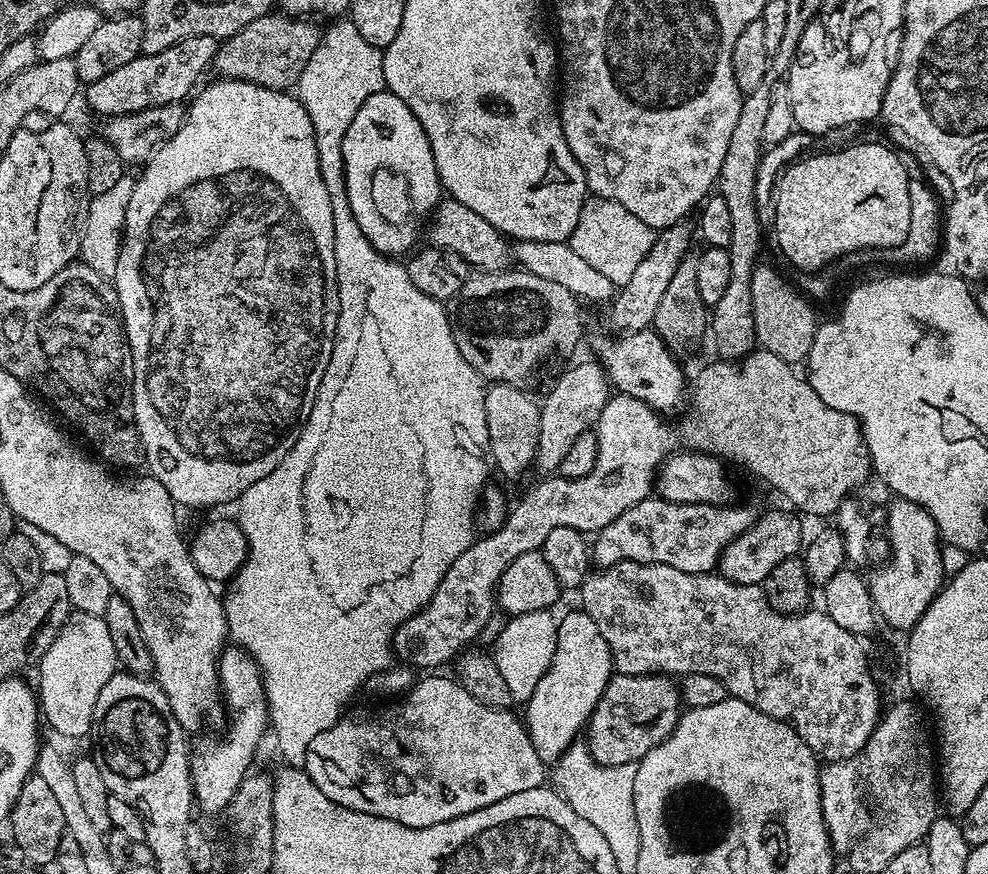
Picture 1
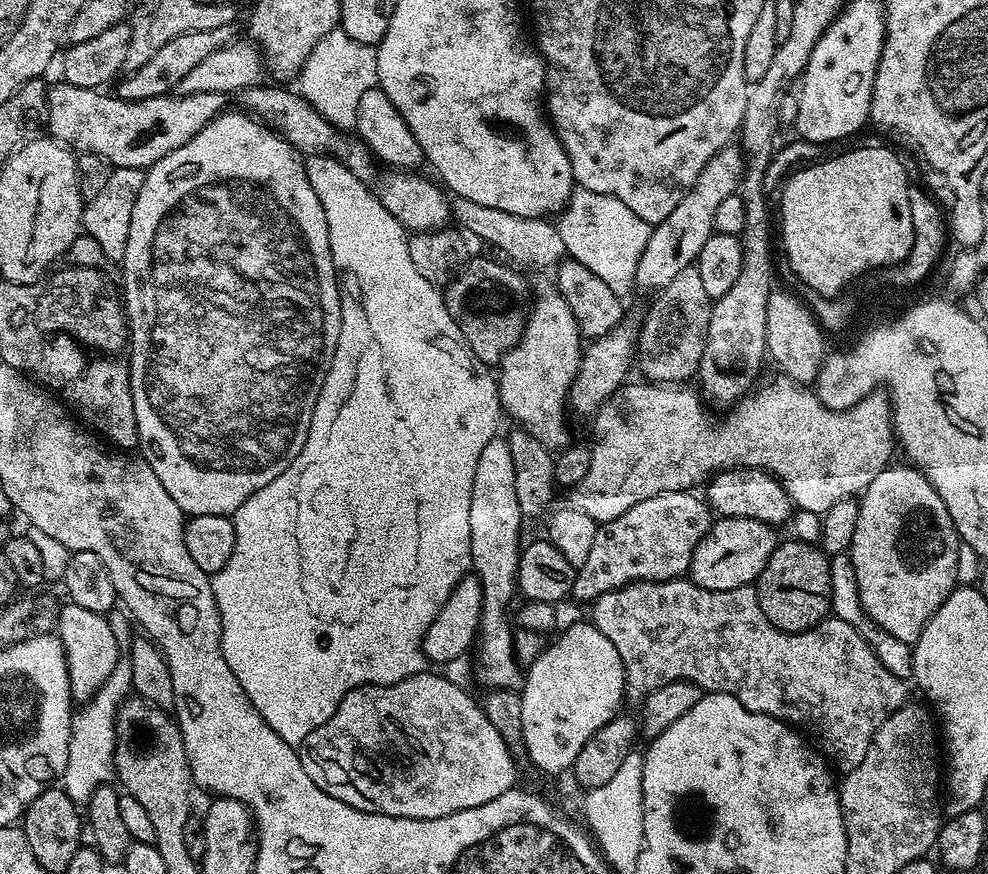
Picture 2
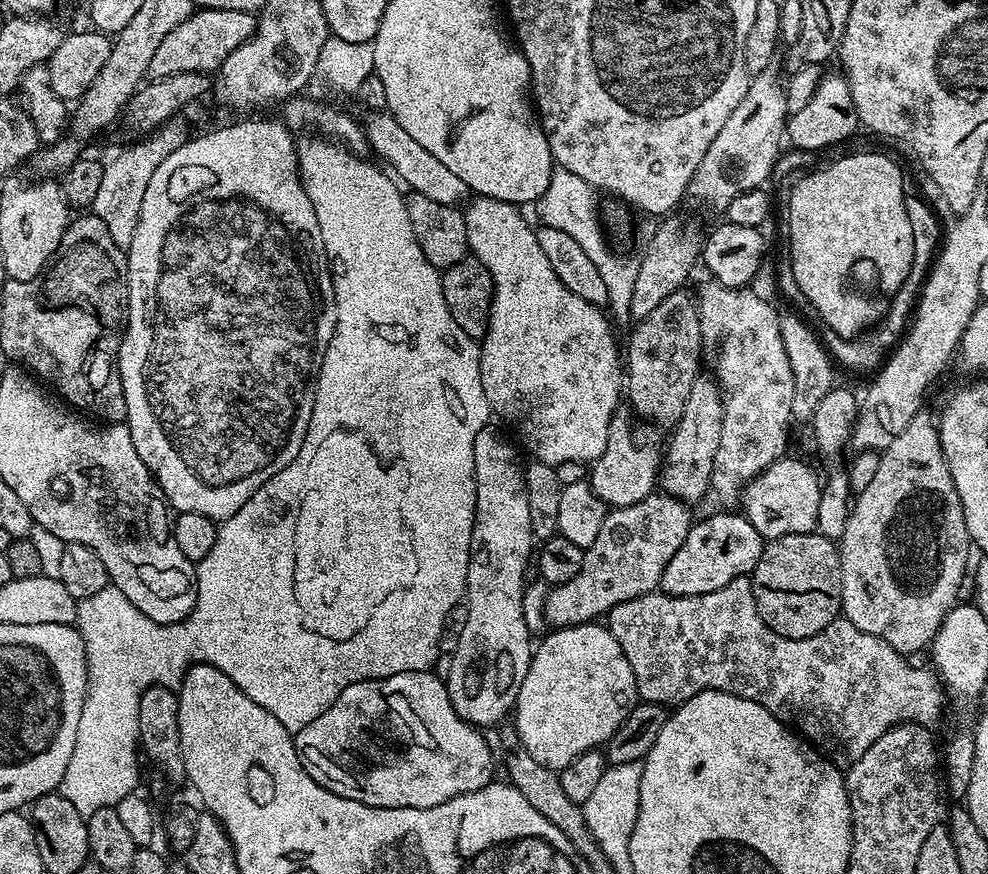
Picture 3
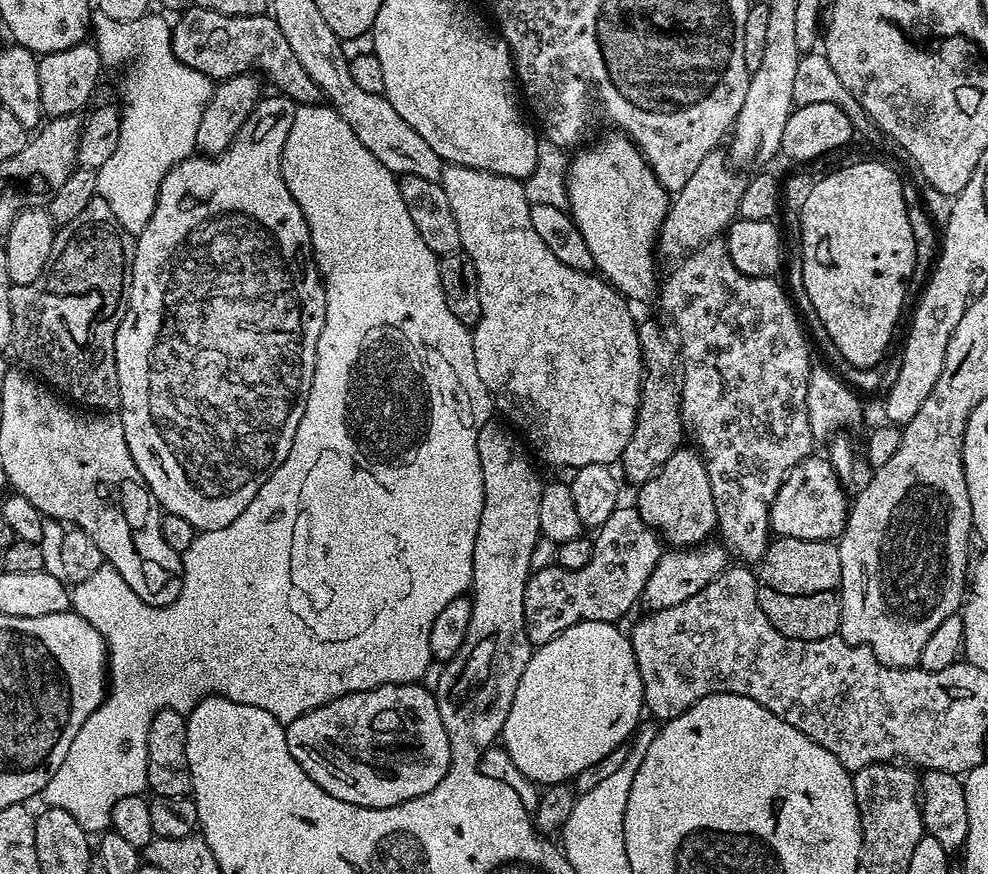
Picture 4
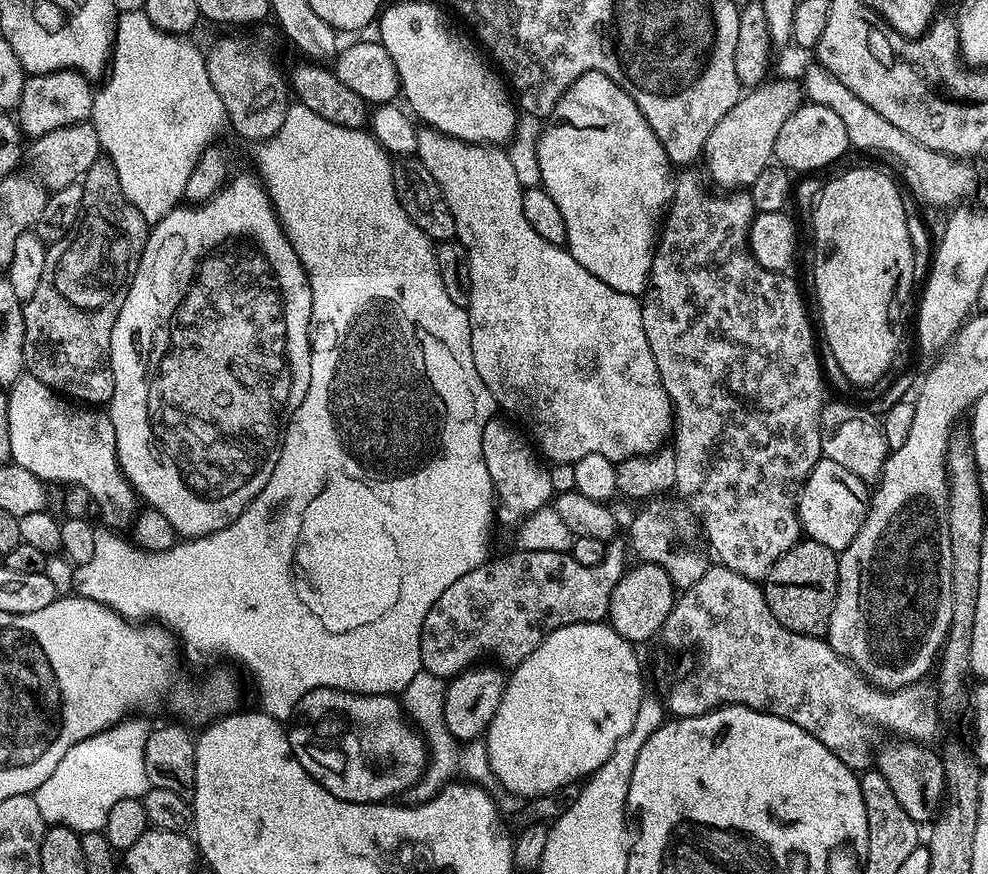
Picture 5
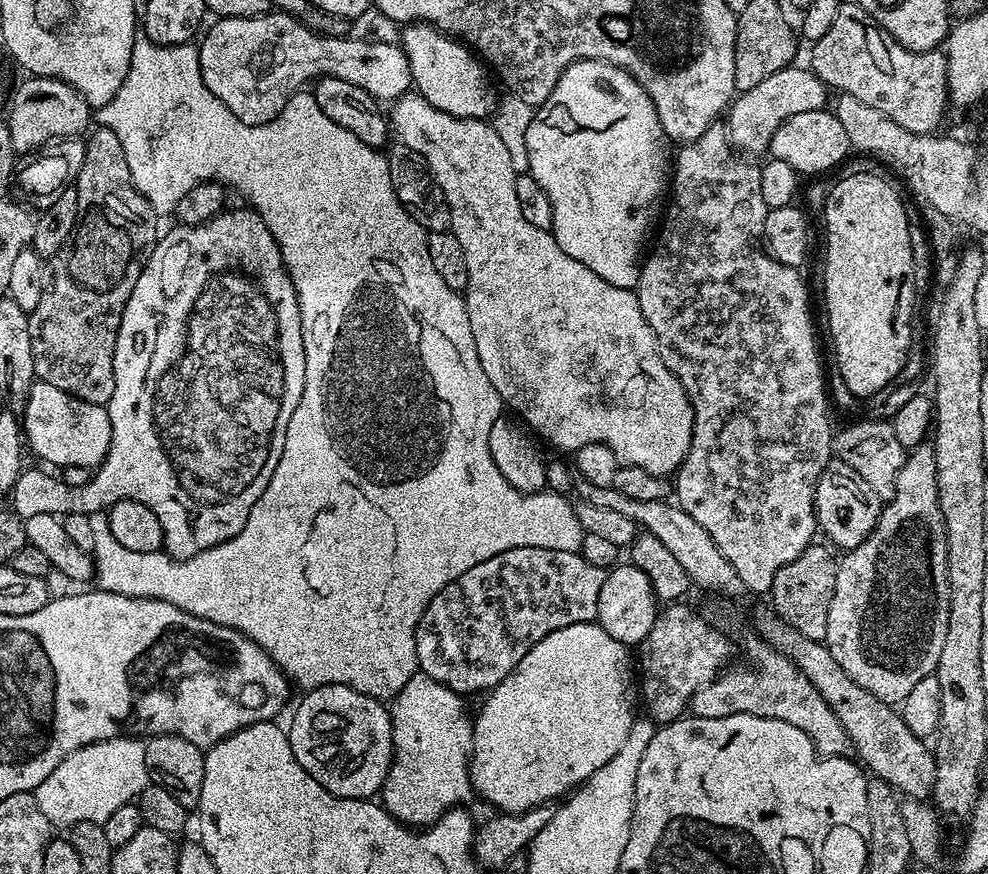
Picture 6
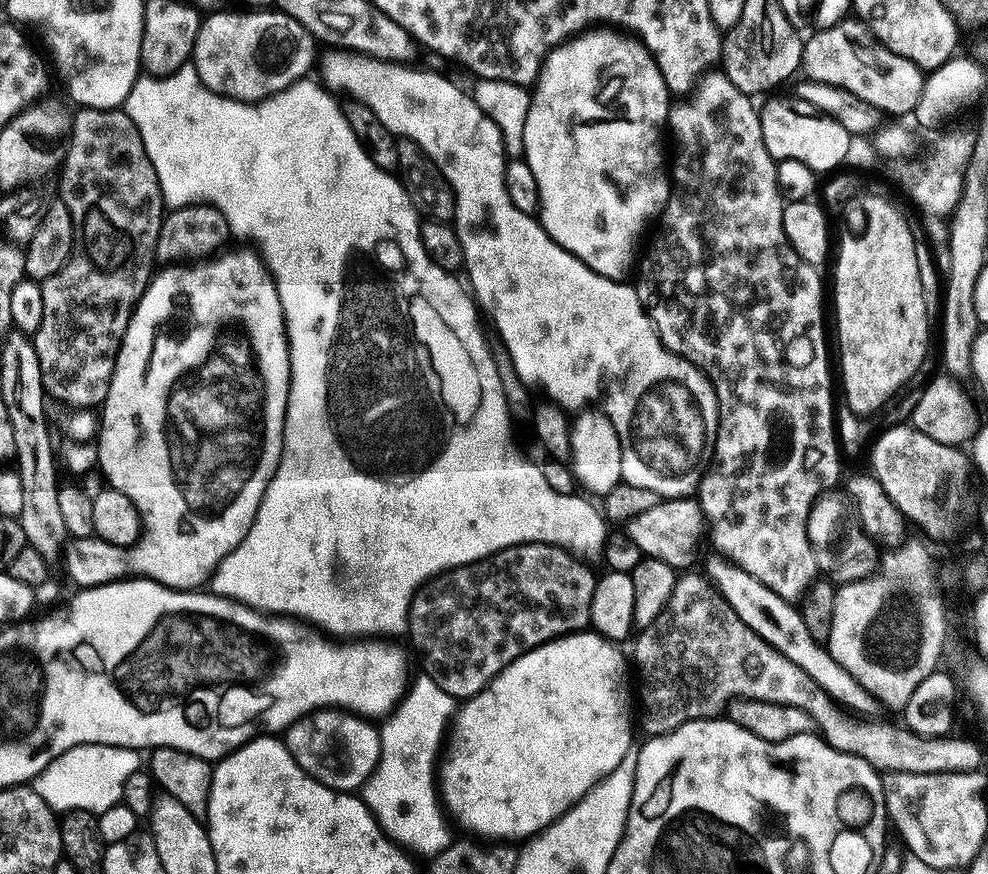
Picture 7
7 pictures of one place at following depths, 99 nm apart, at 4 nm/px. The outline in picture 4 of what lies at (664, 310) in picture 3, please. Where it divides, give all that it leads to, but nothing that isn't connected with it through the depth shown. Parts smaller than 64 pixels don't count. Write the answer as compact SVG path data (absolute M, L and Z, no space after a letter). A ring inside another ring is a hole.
M656 324L639 325L640 353L644 359L644 379L640 381L640 405L630 434L626 450L622 450L618 464L624 467L623 479L629 480L632 486L650 482L666 458L674 454L685 443L684 423L680 418L680 385L678 383L678 348L668 341L668 336ZM685 439L685 440L684 440Z

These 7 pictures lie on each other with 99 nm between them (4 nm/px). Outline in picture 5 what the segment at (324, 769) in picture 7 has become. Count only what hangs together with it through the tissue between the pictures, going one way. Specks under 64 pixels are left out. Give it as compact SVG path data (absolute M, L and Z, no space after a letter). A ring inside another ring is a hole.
M315 688L305 694L299 716L300 721L287 729L292 752L339 800L359 804L391 801L399 792L415 789L429 765L429 745L408 725L405 706L395 695Z

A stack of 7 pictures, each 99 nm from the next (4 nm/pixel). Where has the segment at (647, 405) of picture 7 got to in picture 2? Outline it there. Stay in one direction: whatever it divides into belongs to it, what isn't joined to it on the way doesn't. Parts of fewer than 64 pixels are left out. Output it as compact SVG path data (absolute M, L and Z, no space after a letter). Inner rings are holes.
M548 286L537 296L535 293L526 312L520 340L498 365L500 407L507 419L509 416L517 420L520 423L517 424L519 431L530 434L549 450L567 448L570 443L568 420L564 412L568 391L580 365L581 351L582 337L574 310L555 287Z

